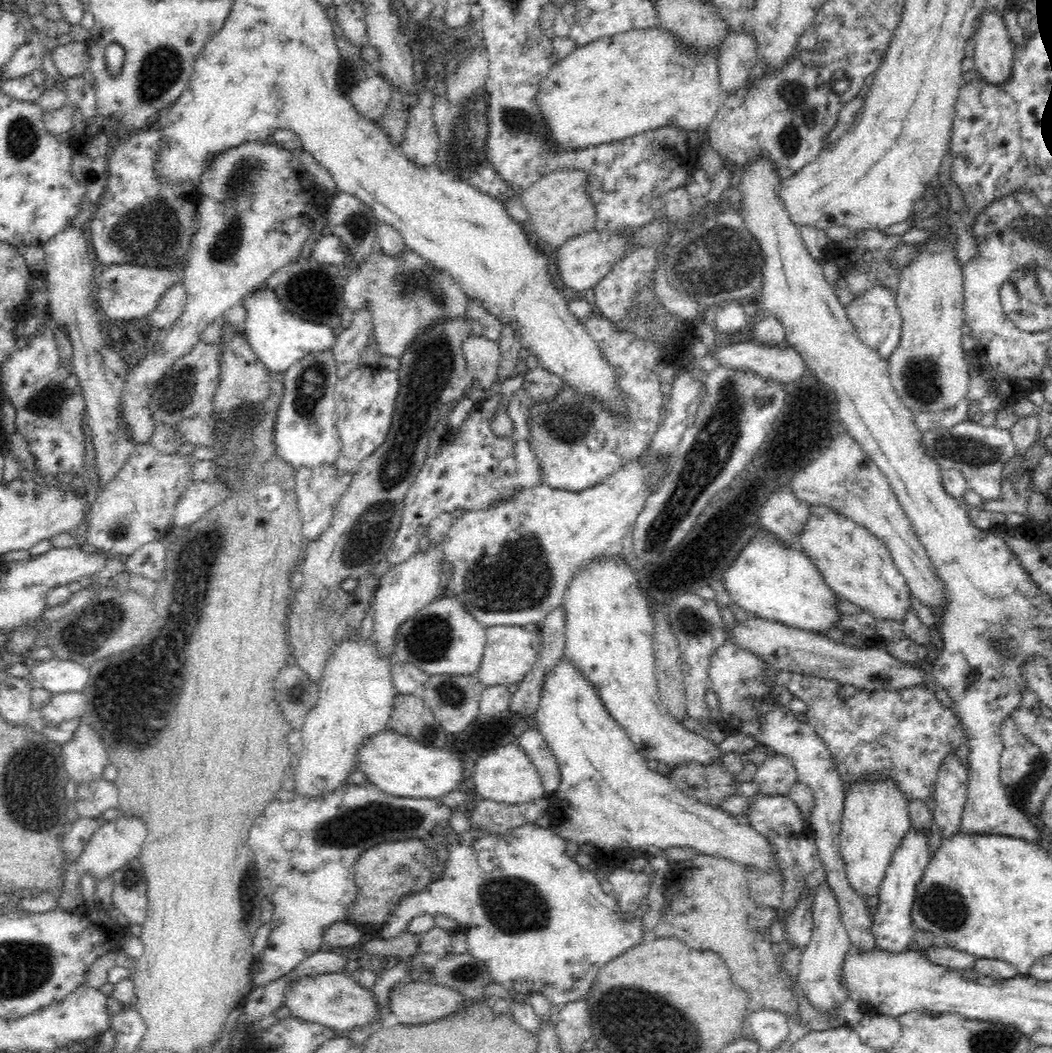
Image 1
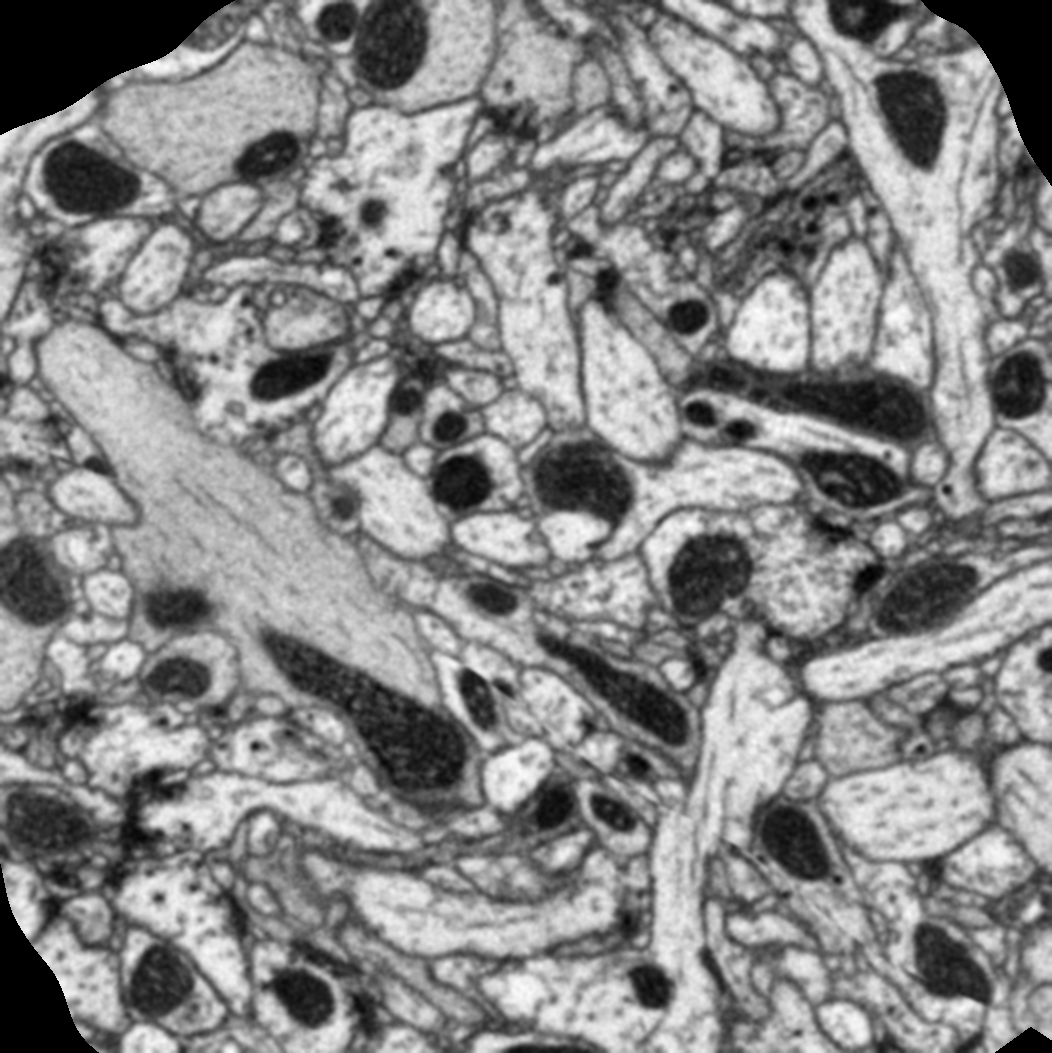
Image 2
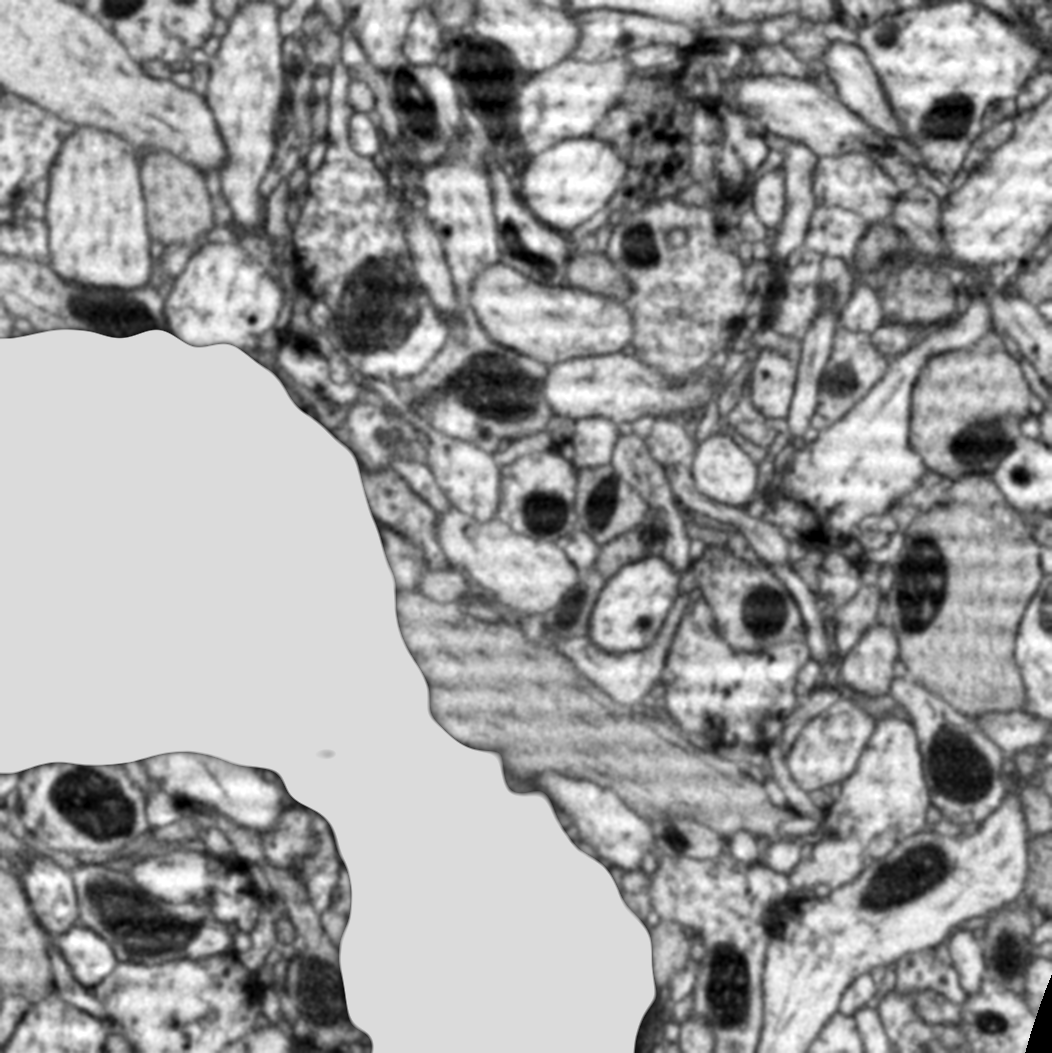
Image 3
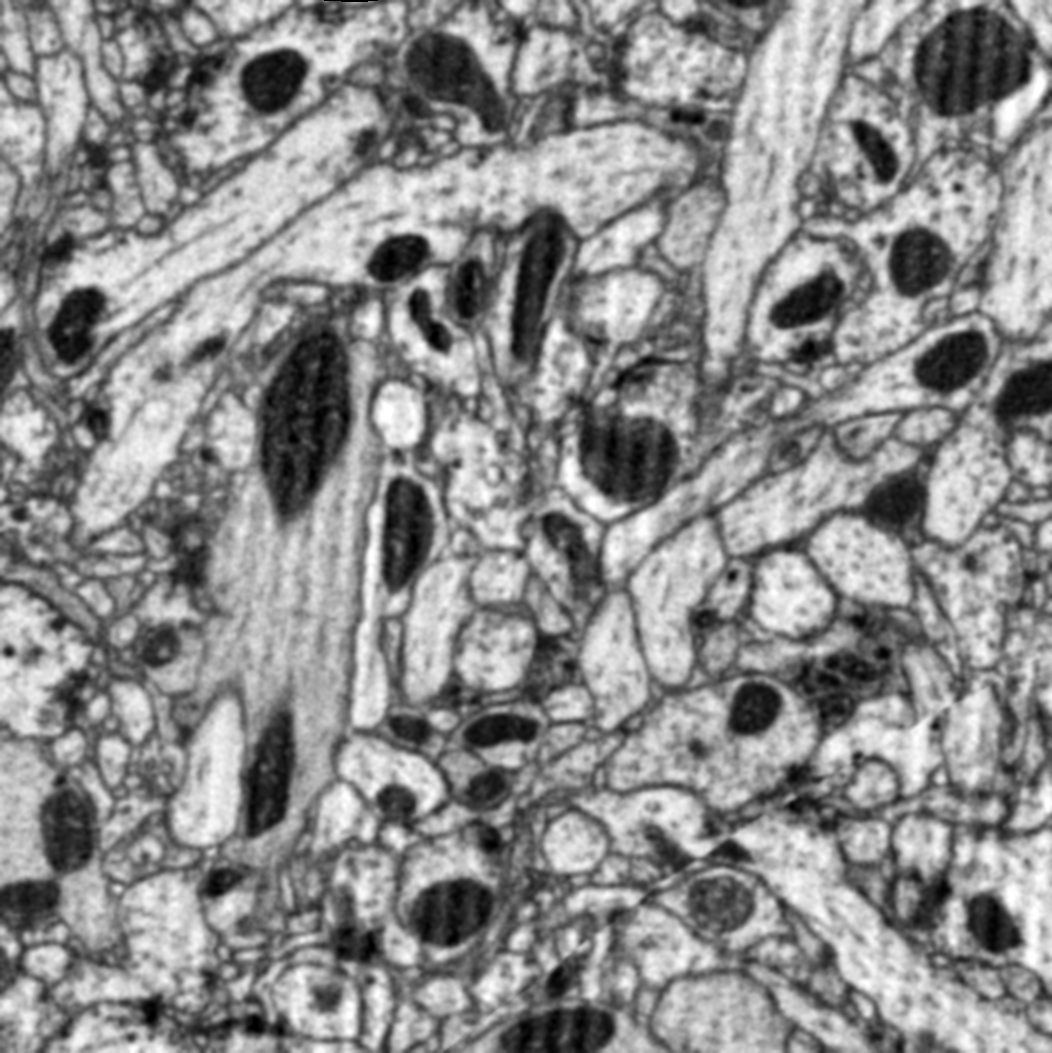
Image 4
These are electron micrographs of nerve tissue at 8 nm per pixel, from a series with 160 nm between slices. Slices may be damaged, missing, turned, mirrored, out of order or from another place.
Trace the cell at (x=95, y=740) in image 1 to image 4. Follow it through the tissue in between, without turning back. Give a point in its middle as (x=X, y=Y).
(x=136, y=715)

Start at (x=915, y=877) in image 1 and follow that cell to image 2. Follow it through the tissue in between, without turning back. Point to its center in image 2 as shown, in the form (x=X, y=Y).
(x=742, y=33)

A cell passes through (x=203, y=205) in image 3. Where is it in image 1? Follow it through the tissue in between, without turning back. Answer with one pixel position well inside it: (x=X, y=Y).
(x=558, y=208)

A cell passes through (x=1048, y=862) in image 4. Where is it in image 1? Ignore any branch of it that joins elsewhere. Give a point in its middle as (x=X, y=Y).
(x=998, y=897)

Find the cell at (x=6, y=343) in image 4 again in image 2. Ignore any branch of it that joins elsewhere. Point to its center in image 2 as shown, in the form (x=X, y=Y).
(x=160, y=983)

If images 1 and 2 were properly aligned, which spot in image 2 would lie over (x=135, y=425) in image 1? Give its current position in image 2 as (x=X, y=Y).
(x=336, y=808)

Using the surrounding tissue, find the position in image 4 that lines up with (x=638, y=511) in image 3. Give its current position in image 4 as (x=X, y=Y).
(x=508, y=768)

